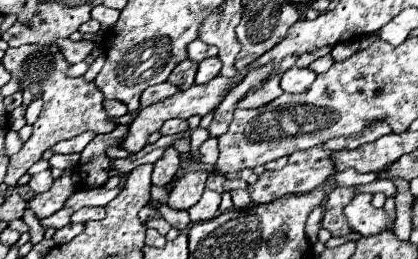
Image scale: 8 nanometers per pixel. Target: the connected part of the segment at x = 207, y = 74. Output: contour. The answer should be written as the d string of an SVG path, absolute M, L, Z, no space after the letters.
M210 57L210 59L204 59L198 63L198 73L196 73L196 83L208 83L212 81L218 73L220 73L220 59L218 57Z

